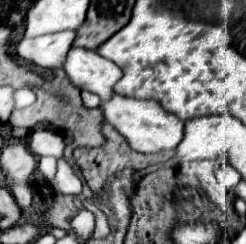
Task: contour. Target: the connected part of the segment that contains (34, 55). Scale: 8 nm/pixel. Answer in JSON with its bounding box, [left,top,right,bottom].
[17,31,75,69]

